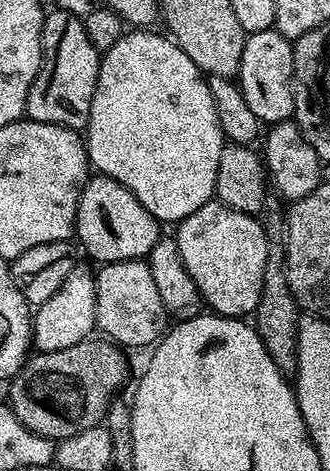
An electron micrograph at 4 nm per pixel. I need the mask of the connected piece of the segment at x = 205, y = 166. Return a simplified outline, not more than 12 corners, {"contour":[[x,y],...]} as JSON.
{"contour":[[173,38],[103,52],[89,164],[161,224],[215,196],[225,142]]}

